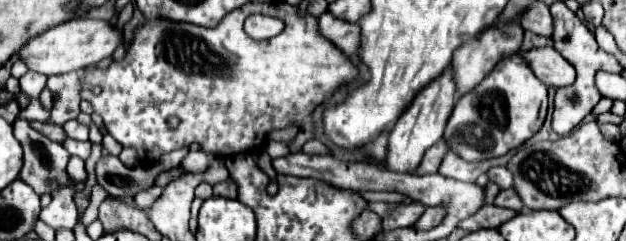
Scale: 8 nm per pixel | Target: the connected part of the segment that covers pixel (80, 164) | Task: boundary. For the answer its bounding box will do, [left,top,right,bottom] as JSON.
[67,156,85,182]

